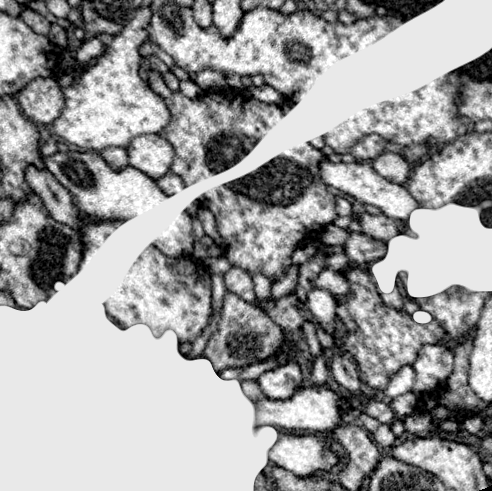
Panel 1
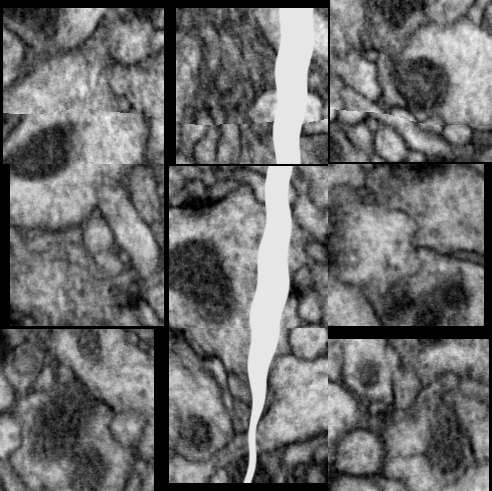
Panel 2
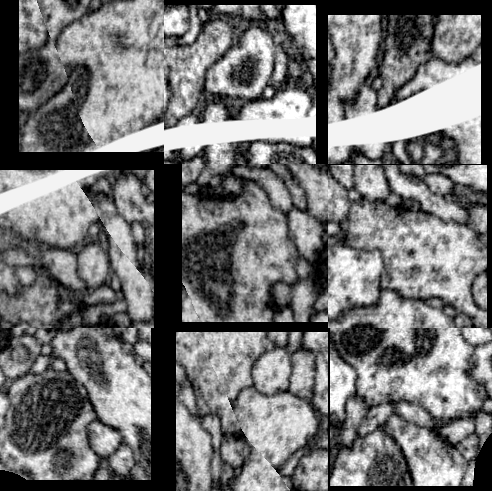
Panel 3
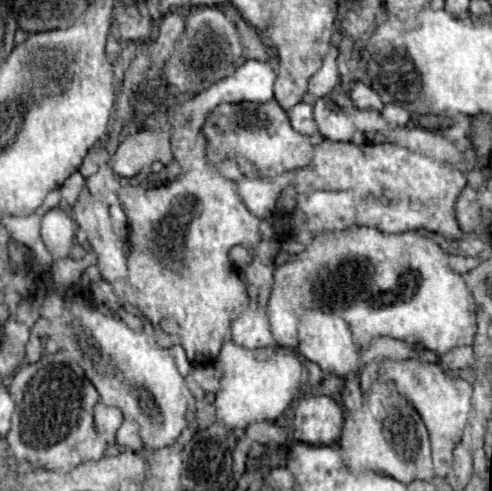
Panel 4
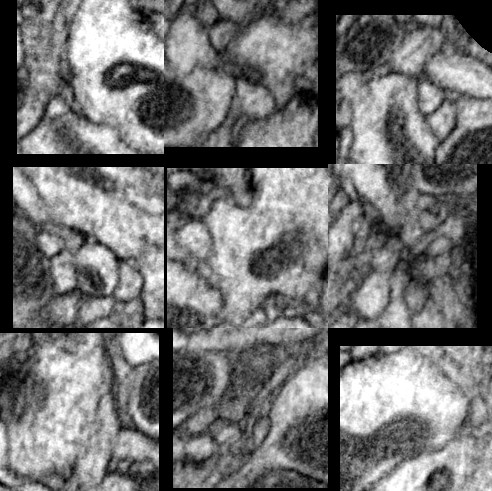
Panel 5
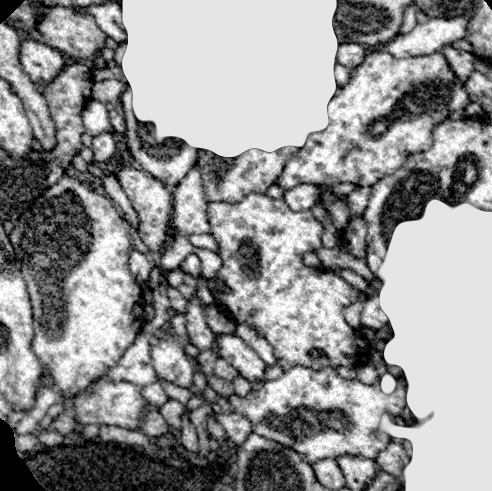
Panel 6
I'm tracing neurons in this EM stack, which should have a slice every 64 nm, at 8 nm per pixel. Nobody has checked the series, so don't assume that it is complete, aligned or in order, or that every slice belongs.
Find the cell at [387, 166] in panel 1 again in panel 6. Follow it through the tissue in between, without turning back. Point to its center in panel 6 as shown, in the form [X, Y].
[171, 363]

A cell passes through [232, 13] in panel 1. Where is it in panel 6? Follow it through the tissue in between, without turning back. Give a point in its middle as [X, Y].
[328, 471]

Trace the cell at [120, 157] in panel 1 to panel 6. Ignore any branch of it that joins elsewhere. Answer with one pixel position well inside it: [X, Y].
[476, 172]

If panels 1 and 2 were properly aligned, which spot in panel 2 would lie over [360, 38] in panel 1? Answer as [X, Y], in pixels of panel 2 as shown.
[46, 304]

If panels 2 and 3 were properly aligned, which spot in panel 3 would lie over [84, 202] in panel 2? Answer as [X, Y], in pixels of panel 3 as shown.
[83, 217]

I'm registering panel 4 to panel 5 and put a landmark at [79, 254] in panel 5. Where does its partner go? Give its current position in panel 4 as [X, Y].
[361, 123]

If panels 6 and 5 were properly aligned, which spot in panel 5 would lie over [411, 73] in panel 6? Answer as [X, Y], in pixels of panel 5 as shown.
[47, 175]

